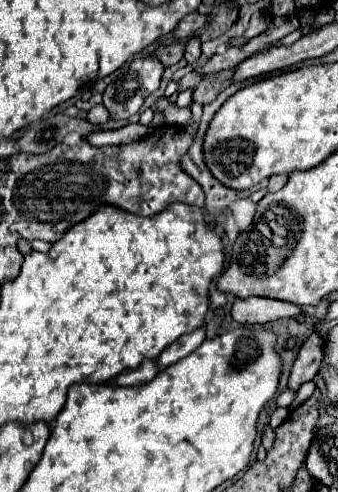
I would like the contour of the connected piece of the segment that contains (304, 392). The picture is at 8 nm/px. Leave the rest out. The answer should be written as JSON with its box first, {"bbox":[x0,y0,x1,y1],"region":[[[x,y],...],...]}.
{"bbox":[288,381,316,411],"region":[[[308,381],[306,385],[302,385],[302,387],[298,389],[298,393],[296,393],[296,399],[294,399],[294,401],[292,401],[292,405],[288,407],[288,411],[296,409],[296,407],[298,407],[298,405],[302,405],[304,401],[308,401],[308,397],[314,393],[314,389],[316,389],[316,387],[314,387],[314,383],[312,383],[312,381]]]}

